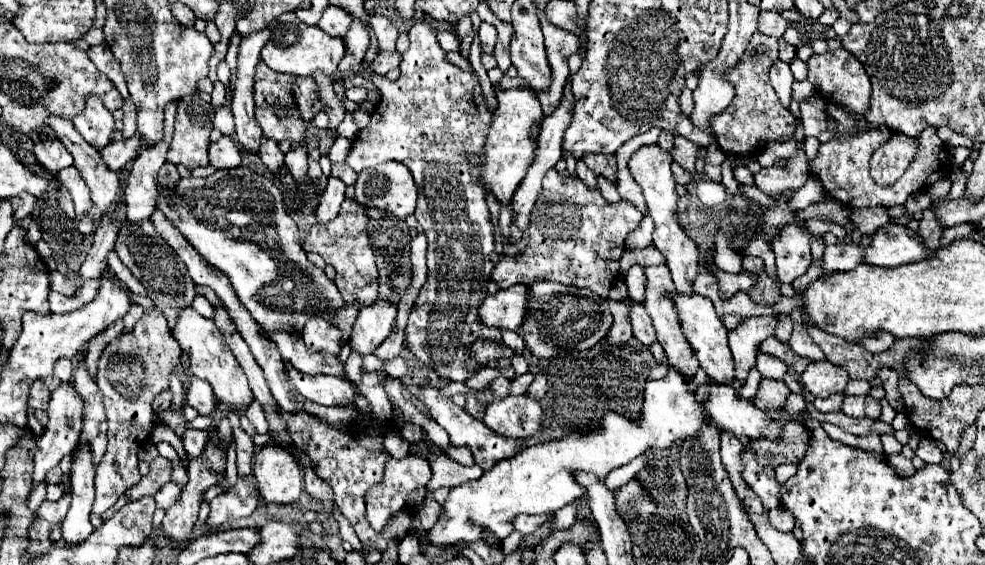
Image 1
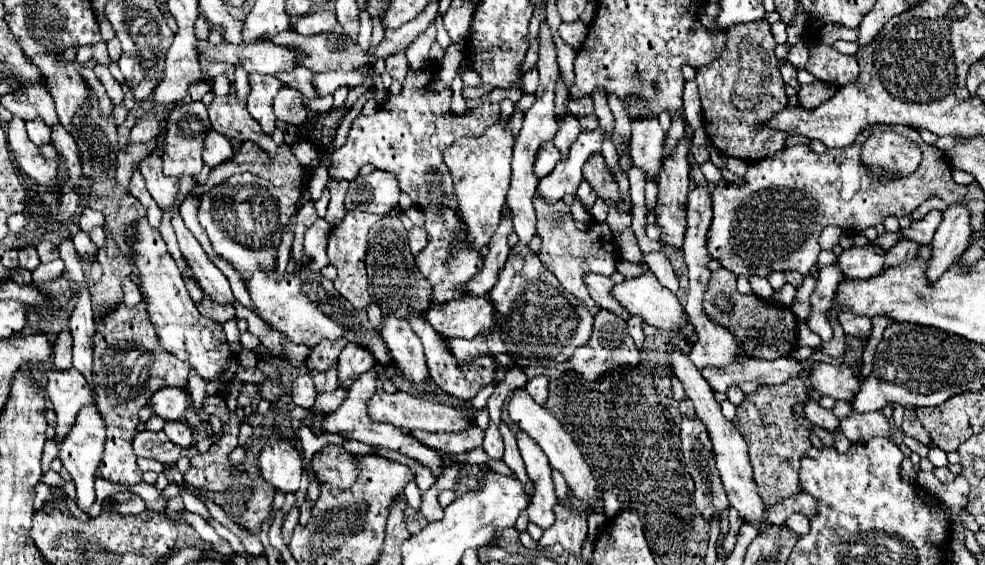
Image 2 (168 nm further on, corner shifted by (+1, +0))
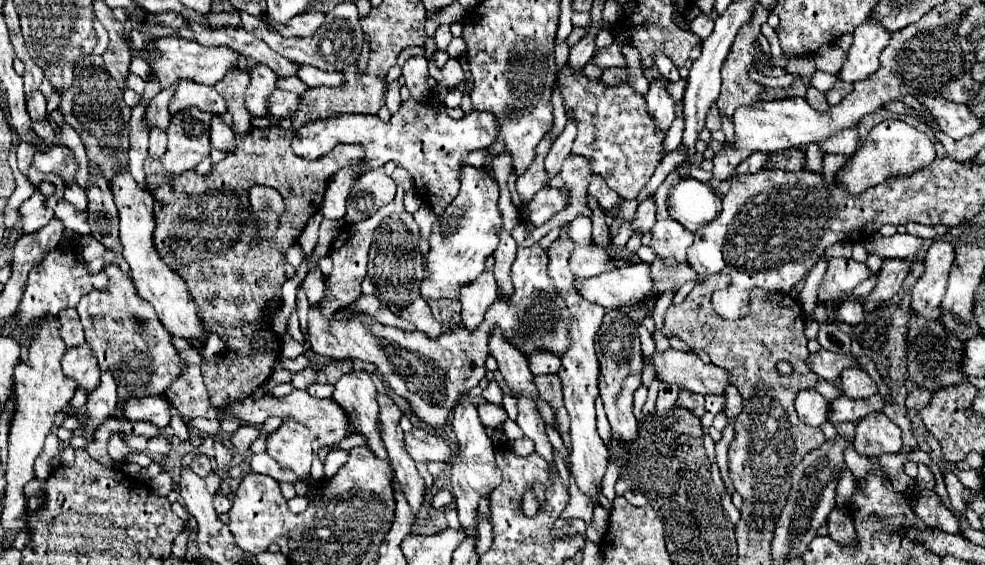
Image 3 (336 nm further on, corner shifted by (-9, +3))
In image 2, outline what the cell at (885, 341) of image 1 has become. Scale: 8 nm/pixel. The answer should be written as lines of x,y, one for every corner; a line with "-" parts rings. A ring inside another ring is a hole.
840,312
840,326
846,334
858,336
858,338
870,338
872,336
872,322
866,316
858,316
852,312

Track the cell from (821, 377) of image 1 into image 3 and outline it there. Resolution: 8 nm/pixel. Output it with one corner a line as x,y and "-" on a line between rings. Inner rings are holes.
858,367
844,369
840,375
840,383
842,383
840,385
842,393
852,399
868,399
870,395
878,393
874,379
864,369
858,369

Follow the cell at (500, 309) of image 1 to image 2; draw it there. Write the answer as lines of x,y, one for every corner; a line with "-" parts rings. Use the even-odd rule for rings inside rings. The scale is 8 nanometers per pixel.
474,296
474,300
450,300
446,304
432,306
426,312
434,330
448,338
474,338
478,332
490,332
494,326
494,306
488,296

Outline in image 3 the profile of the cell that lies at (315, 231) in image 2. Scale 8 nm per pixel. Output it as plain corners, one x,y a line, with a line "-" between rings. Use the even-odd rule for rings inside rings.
316,267
312,273
308,273
306,279
302,281
302,287
306,291
308,303
318,305
318,301
324,297
324,275
322,275
322,271

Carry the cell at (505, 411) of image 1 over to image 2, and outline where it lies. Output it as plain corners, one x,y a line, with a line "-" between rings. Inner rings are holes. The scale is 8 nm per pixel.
472,422
466,430
462,432
446,432
446,434
432,434
432,432
422,432
422,430
414,430
410,432
414,438
422,440
422,444
436,448
438,452
446,454
454,454
454,452
468,452
472,448
482,446
484,440
484,430

